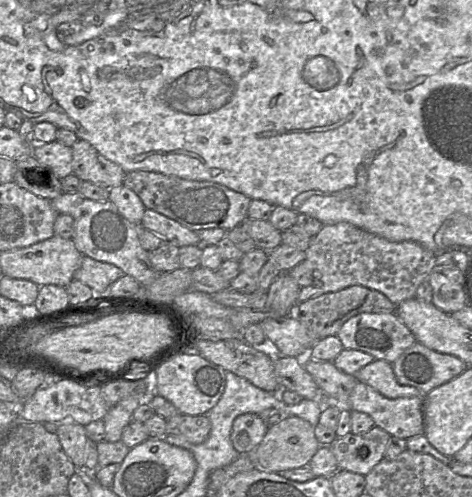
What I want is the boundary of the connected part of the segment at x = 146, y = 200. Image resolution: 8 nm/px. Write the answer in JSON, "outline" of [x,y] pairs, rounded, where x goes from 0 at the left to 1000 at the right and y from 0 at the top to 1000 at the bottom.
{"outline":[[[290,342],[269,348],[258,372],[288,388],[307,419],[335,427],[411,467],[451,459],[487,465],[525,439],[532,400],[456,366],[396,362]]]}

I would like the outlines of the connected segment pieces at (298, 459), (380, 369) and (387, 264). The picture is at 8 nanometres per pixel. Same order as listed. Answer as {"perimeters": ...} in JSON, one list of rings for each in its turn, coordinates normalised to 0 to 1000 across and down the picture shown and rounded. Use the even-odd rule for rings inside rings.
{"perimeters":[[[[610,837],[591,851],[568,859],[555,887],[528,911],[540,942],[591,952],[653,936],[680,897],[667,879],[665,861],[653,847],[629,837]]],[[[811,724],[790,726],[750,757],[824,803],[900,797],[879,779],[850,775],[837,759],[831,732]]],[[[737,447],[684,453],[646,509],[661,535],[663,565],[636,579],[631,610],[765,573],[807,588],[837,614],[879,598],[886,575],[917,545],[926,513],[881,487],[828,487]]]]}

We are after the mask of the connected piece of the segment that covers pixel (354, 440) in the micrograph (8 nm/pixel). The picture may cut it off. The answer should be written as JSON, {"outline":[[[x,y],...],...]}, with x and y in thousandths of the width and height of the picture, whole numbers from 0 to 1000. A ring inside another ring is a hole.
{"outline":[[[792,857],[773,871],[748,873],[739,869],[729,879],[712,879],[699,901],[714,926],[716,946],[778,956],[809,924],[828,875],[811,863]]]}

